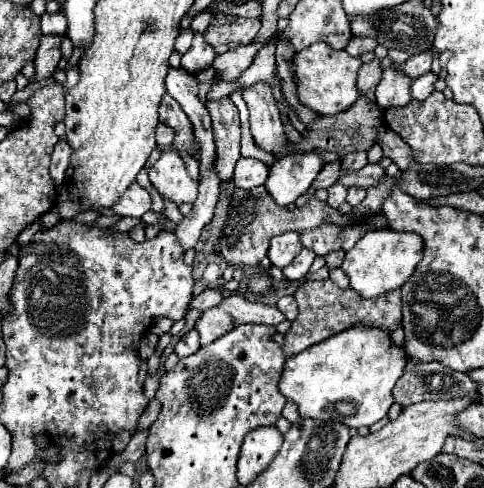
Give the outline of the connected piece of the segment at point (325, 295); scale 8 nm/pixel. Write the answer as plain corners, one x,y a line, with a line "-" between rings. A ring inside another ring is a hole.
330,279
326,281
306,281
302,283
294,299
298,303
298,317
292,321
292,327
284,335
282,349
286,357
292,357
310,345
316,345
352,325
374,325
384,327
392,331
402,321
402,309
400,309
400,289
392,289
392,293
384,293
384,297
374,297
372,301
360,297
354,289
340,289
-
334,291
334,293
332,293

